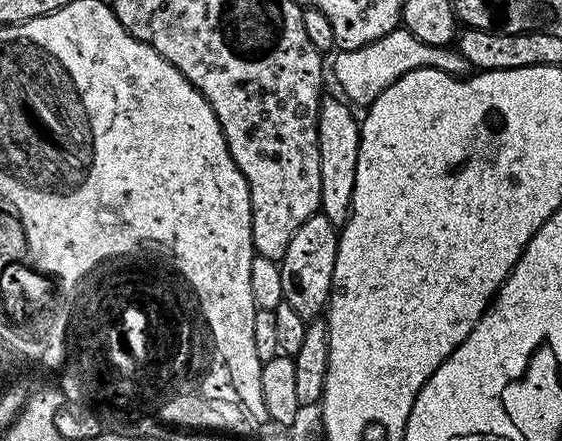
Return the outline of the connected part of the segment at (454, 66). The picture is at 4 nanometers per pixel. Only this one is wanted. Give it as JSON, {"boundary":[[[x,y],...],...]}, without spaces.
{"boundary":[[[404,29],[387,33],[383,37],[379,37],[379,41],[375,41],[371,45],[363,45],[354,51],[338,50],[333,57],[332,78],[333,75],[337,78],[337,83],[341,86],[342,91],[340,94],[353,105],[373,103],[375,97],[379,97],[379,93],[383,93],[383,89],[387,89],[395,81],[399,81],[399,77],[403,77],[415,69],[434,67],[440,71],[446,71],[448,75],[458,77],[464,76],[470,70],[469,62],[455,49],[432,47],[419,41],[419,37],[415,37]]]}

